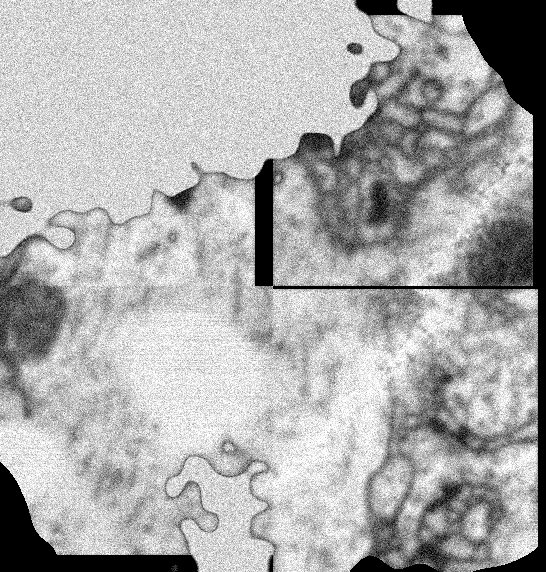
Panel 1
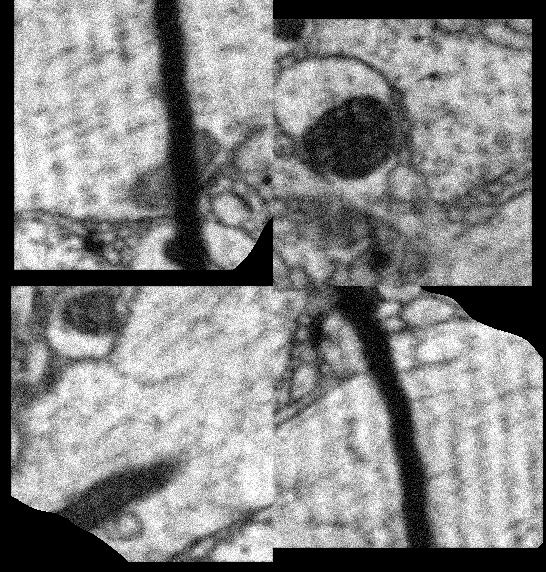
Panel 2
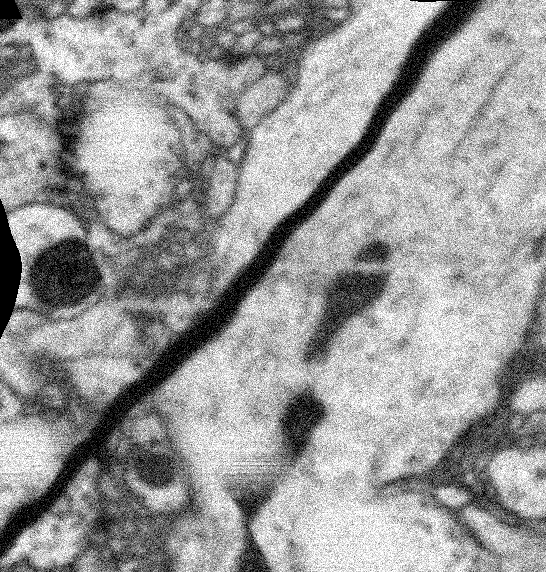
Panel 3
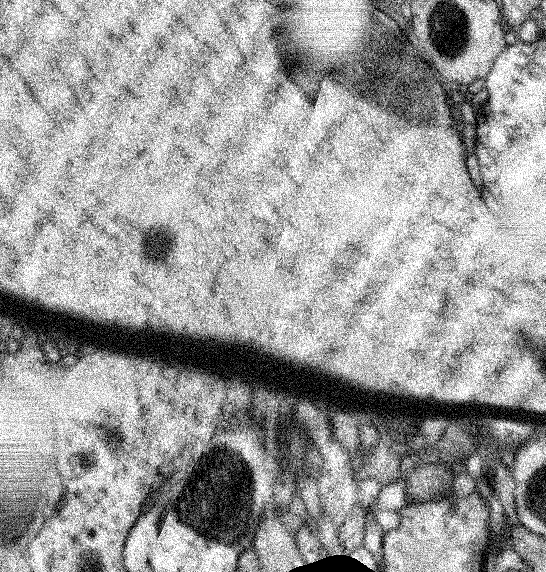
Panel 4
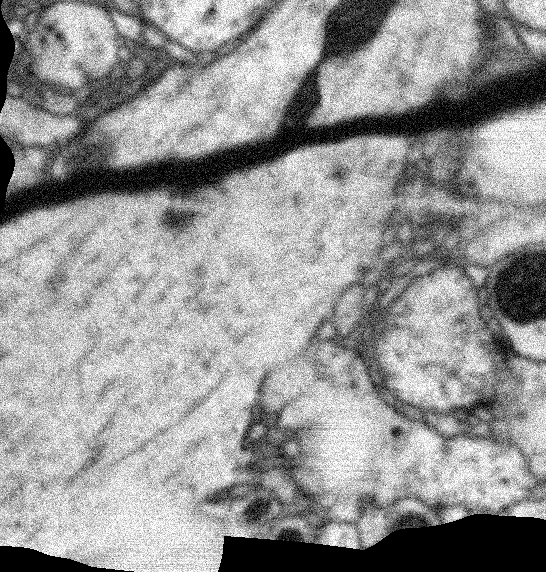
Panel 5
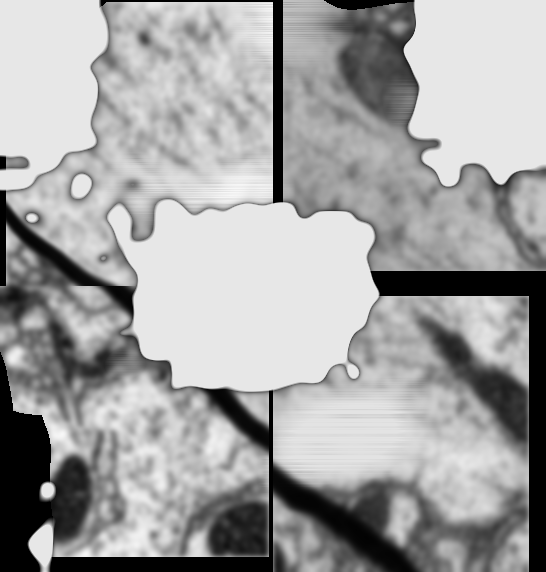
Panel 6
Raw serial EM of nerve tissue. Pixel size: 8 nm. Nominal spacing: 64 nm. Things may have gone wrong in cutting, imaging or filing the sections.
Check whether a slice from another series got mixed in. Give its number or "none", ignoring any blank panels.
none

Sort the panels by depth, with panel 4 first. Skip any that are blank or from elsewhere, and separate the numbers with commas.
4, 2, 6, 1, 5, 3

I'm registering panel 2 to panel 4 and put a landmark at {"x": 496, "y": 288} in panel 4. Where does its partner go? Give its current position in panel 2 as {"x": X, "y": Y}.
{"x": 195, "y": 480}

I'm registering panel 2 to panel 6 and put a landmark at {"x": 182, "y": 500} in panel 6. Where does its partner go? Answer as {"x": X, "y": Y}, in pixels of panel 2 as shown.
{"x": 426, "y": 91}

